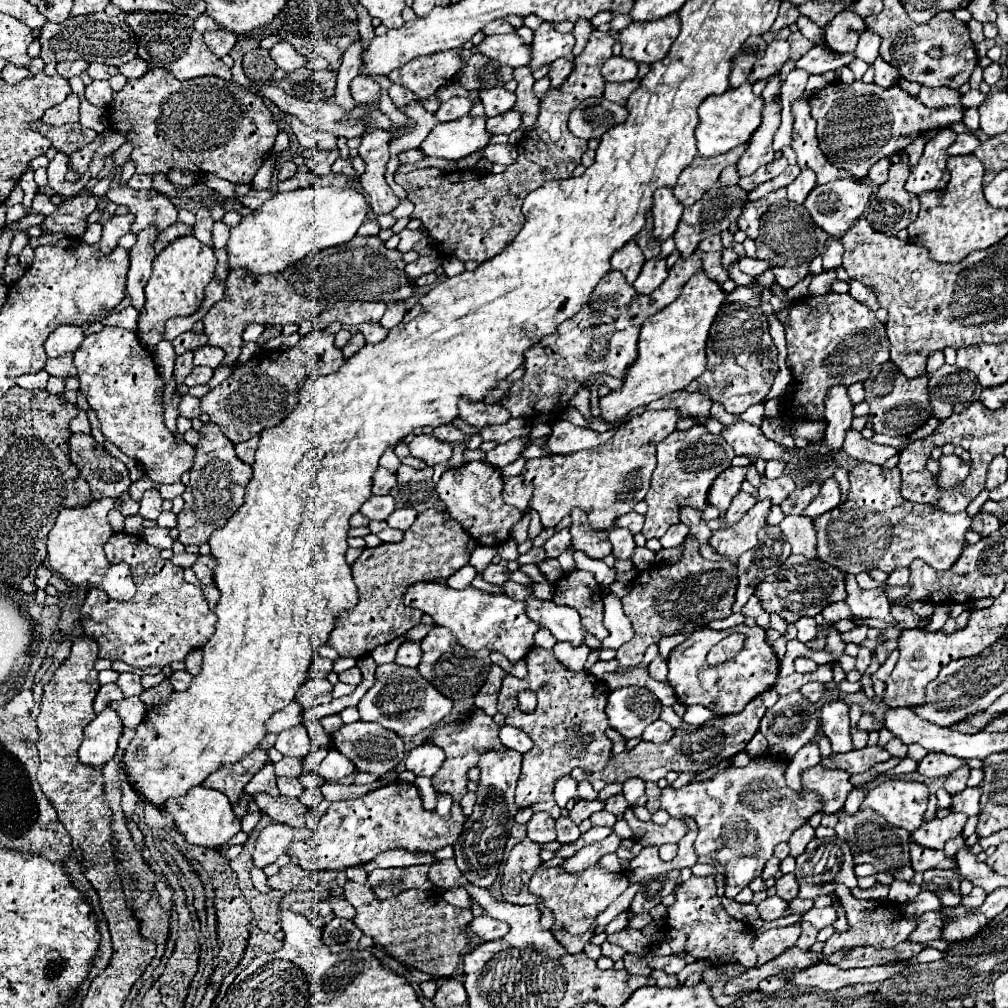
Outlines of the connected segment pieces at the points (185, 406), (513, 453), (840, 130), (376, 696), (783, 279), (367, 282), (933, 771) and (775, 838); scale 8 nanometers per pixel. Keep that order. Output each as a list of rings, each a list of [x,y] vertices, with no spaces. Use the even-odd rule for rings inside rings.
[[[184,394],[180,396],[180,416],[186,416],[186,418],[198,418],[202,414],[200,410],[200,398],[196,396],[190,396],[190,394]]]
[[[525,436],[512,439],[502,445],[497,445],[496,448],[486,453],[486,462],[490,462],[496,468],[504,468],[504,466],[512,464],[530,442],[531,439]]]
[[[856,80],[852,84],[834,82],[810,98],[812,118],[818,122],[816,134],[820,150],[838,168],[850,172],[854,178],[862,180],[868,170],[882,158],[902,152],[920,134],[936,128],[946,128],[952,122],[962,122],[966,108],[924,108],[918,98],[912,98],[900,86],[884,90],[876,84],[864,84]]]
[[[392,662],[376,668],[376,682],[358,702],[358,710],[360,720],[378,722],[400,738],[410,738],[442,722],[444,716],[448,716],[452,710],[452,700],[448,700],[432,684],[428,684],[428,680],[424,680],[418,668],[408,668]]]
[[[802,264],[802,266],[798,266],[798,268],[772,268],[774,270],[774,276],[776,276],[776,282],[784,288],[784,290],[788,290],[788,288],[792,288],[794,284],[798,284],[806,274],[808,274],[808,264]]]
[[[354,236],[348,244],[304,256],[304,260],[278,274],[252,276],[244,268],[234,268],[226,278],[224,298],[202,318],[202,322],[206,320],[208,344],[226,352],[224,364],[234,364],[242,348],[242,332],[250,322],[268,326],[300,324],[342,300],[382,300],[388,304],[408,300],[414,292],[414,282],[408,280],[404,266],[402,254],[386,250],[378,236]]]
[[[926,754],[926,758],[922,758],[918,762],[916,772],[920,772],[926,778],[942,778],[948,776],[950,772],[954,772],[956,768],[964,766],[966,760],[956,760],[954,756],[936,756],[936,754]]]
[[[766,754],[752,758],[746,768],[728,766],[710,780],[694,782],[680,790],[666,786],[661,791],[660,807],[670,814],[670,818],[696,820],[696,854],[726,868],[726,898],[734,898],[744,886],[758,878],[772,858],[776,844],[788,842],[792,832],[804,826],[810,816],[824,806],[814,792],[790,790],[784,782],[786,768],[786,758]]]

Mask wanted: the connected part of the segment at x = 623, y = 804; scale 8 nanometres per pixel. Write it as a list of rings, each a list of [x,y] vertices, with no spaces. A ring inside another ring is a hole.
[[[614,794],[614,796],[610,796],[610,798],[606,800],[606,808],[608,808],[614,816],[622,816],[624,810],[628,808],[628,802],[626,802],[626,798],[624,798],[622,794]]]

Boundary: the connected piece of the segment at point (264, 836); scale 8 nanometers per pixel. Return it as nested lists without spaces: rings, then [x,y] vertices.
[[[276,822],[266,826],[260,832],[260,836],[256,840],[256,848],[252,852],[254,866],[266,868],[268,864],[276,862],[276,858],[288,850],[288,844],[292,840],[294,840],[294,828],[284,826],[284,824],[276,824]]]

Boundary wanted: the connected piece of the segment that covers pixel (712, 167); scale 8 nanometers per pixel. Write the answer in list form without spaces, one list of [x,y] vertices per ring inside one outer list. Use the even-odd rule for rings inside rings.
[[[746,144],[740,148],[734,148],[732,152],[726,152],[724,156],[716,156],[712,160],[704,160],[700,156],[696,156],[680,174],[678,184],[674,188],[674,196],[684,204],[684,206],[692,206],[694,202],[700,200],[700,196],[704,194],[706,188],[710,188],[720,172],[730,166],[736,164],[740,160],[740,156],[746,152]]]

